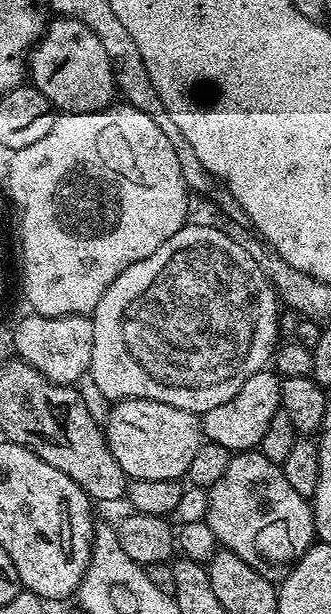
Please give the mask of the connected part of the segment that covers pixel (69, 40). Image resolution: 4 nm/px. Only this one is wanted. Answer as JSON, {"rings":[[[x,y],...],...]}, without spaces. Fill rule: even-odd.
{"rings":[[[63,16],[54,20],[47,24],[38,44],[28,54],[28,77],[34,88],[54,104],[55,110],[62,113],[99,113],[102,109],[111,108],[115,100],[113,97],[116,97],[116,86],[108,51],[104,51],[100,39],[96,39],[96,35],[92,35],[84,23]]]}

